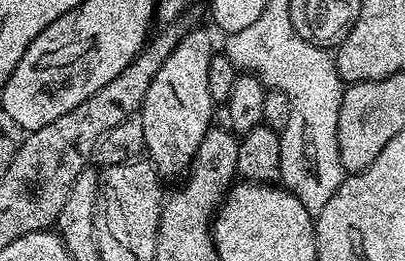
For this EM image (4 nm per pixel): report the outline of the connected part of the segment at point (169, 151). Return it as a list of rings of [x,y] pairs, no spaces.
[[[199,30],[188,31],[177,49],[169,53],[165,65],[153,77],[153,85],[149,85],[137,116],[143,125],[143,146],[146,154],[151,154],[149,162],[164,180],[186,172],[197,153],[197,145],[201,145],[205,133],[213,126],[213,104],[209,97],[209,61],[213,48],[210,37]]]

